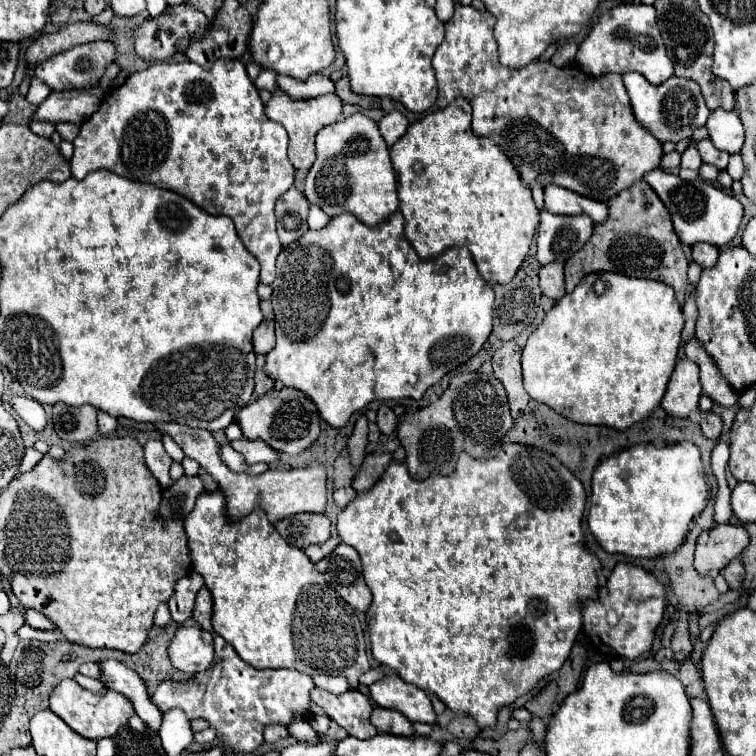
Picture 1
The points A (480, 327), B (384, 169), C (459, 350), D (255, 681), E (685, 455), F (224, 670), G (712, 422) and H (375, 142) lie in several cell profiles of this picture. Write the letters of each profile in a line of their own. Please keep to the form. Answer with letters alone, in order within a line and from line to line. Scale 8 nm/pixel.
A C
B H
D F
E
G

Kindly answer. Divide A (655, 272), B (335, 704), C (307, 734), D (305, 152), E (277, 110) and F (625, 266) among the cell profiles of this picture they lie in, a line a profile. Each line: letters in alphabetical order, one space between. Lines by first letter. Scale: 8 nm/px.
A F
B
C
D E

